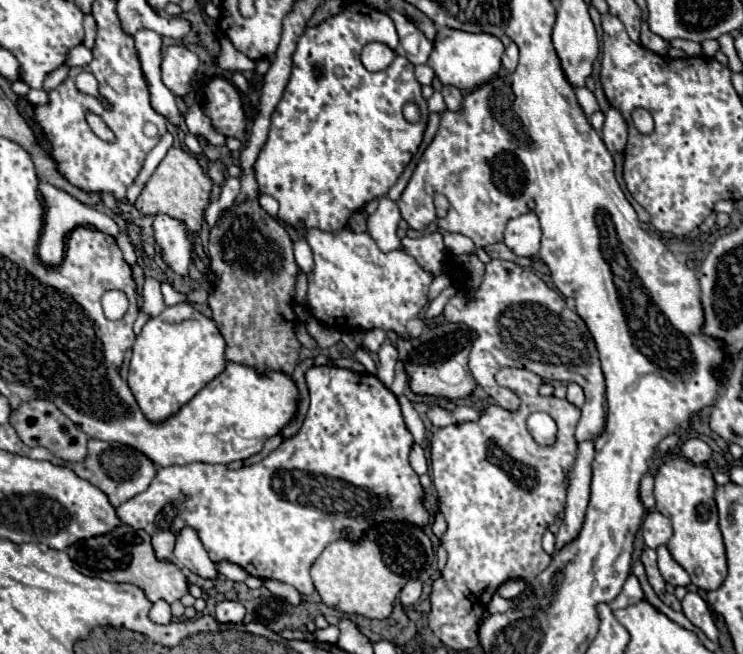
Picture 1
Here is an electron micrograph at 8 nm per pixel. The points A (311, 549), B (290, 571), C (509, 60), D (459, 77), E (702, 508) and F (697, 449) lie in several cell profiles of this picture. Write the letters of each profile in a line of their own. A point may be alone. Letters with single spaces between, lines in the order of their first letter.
A B
C
D
E
F

